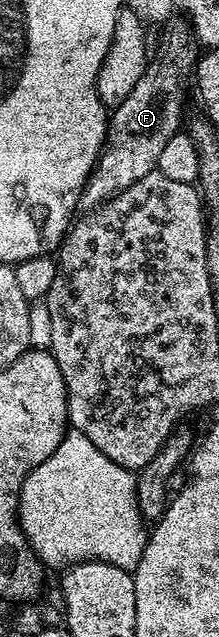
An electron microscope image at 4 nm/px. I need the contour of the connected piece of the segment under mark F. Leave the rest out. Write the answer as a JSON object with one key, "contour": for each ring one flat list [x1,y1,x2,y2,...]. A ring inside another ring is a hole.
{"contour":[[177,35,166,41,165,51,173,56,158,63,150,62,139,81,135,81,135,89,131,89,131,93,127,93,127,97,112,108,107,119,105,146,101,148,101,156,81,190,82,208,96,209,111,196,127,189,127,185,139,181,139,177,147,177,147,173,155,170,163,145,167,145,172,135,178,134,181,99,177,94,181,91,185,74,188,71,190,74,194,66,195,55,189,52,188,45]]}

